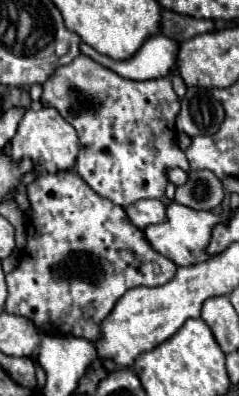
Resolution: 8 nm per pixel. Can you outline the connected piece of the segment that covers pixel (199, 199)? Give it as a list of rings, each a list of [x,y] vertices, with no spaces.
[[[189,171],[185,185],[177,187],[175,203],[187,205],[191,209],[211,211],[223,201],[221,181],[209,171]]]

